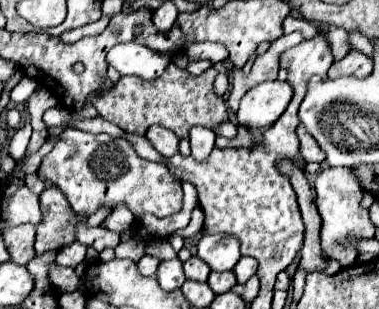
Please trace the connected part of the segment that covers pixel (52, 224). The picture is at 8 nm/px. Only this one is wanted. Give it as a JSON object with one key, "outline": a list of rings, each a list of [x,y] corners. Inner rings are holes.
{"outline":[[[51,185],[41,193],[41,211],[43,221],[37,225],[35,241],[37,255],[51,249],[61,249],[75,241],[75,223],[79,221],[59,187]]]}

